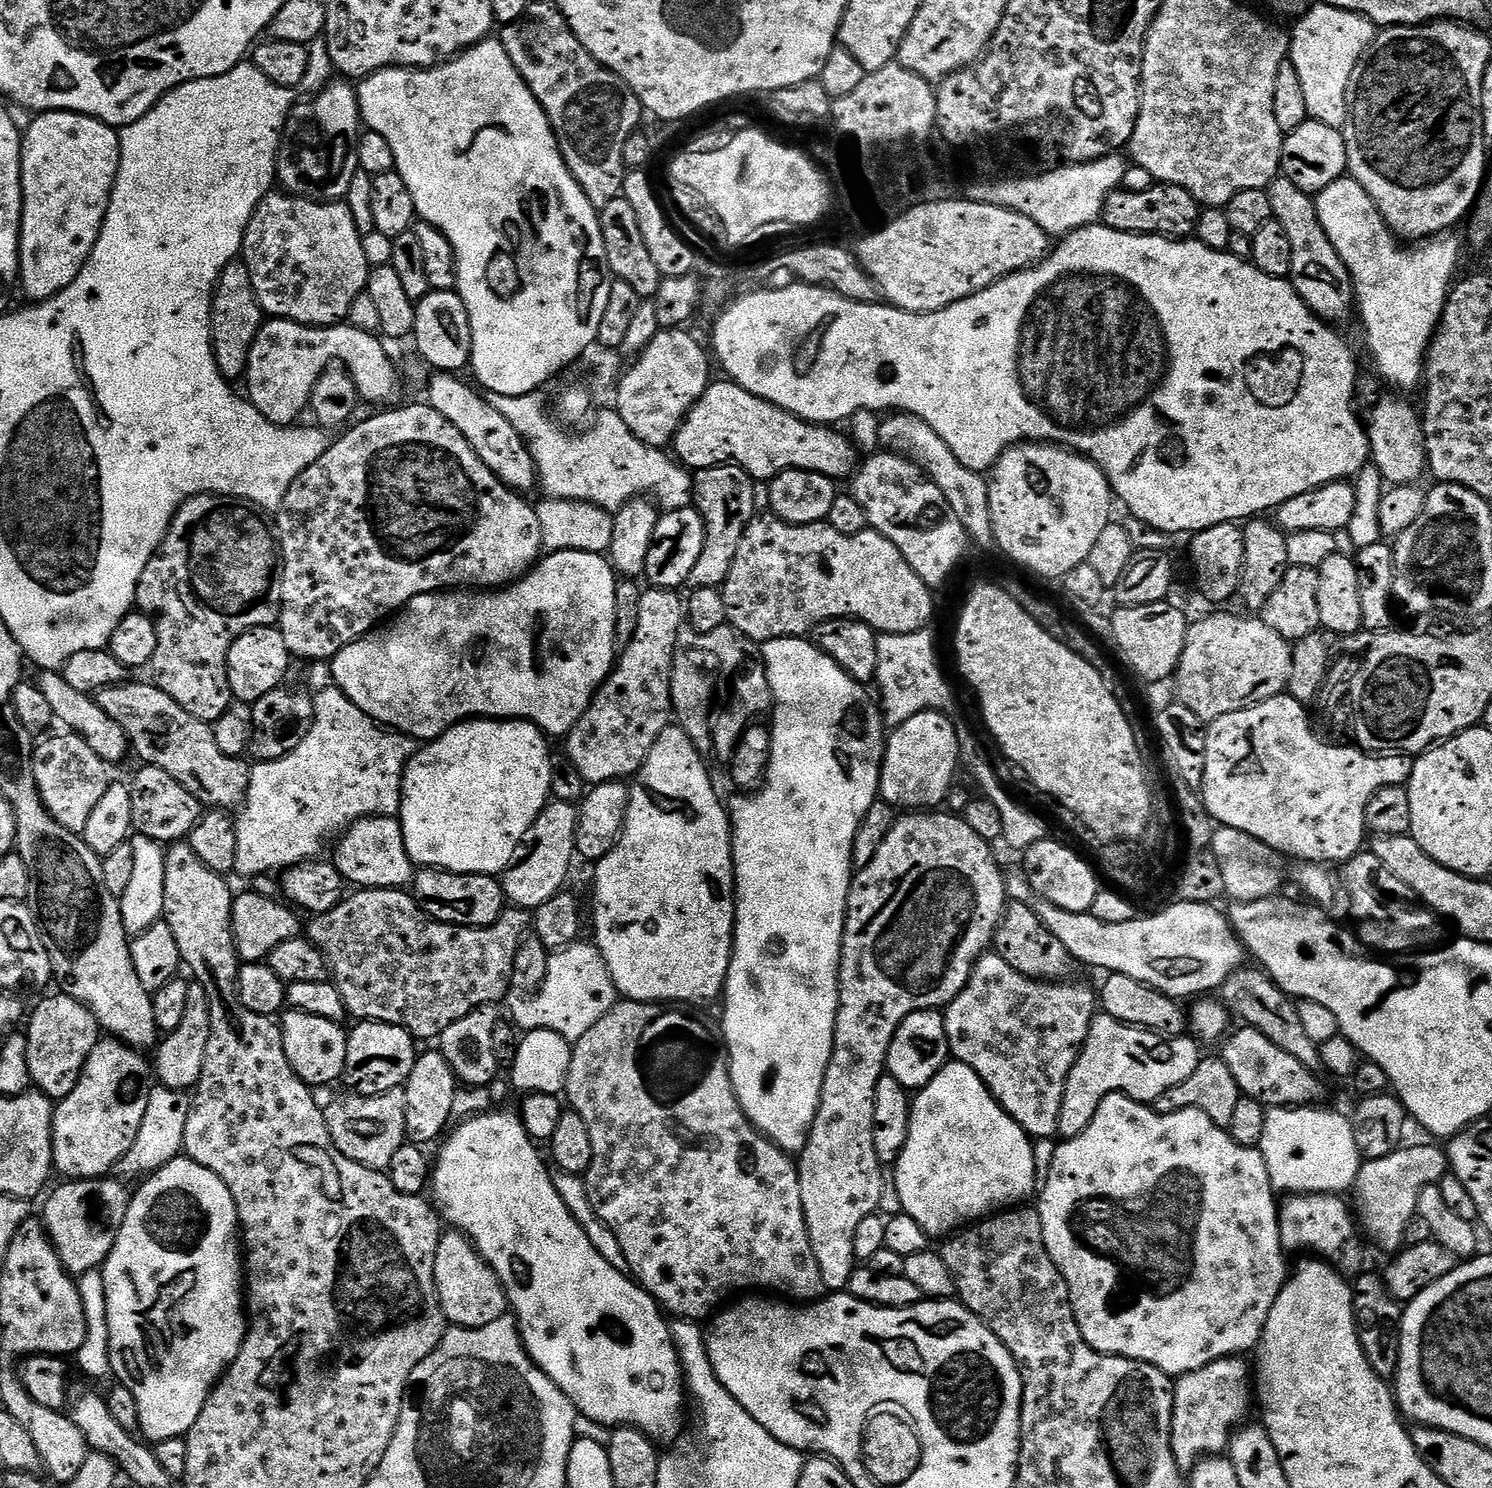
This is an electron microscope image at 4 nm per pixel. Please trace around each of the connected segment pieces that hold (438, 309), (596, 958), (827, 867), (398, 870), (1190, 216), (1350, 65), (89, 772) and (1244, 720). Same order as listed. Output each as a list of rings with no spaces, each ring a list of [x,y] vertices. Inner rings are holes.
[[[453,290],[450,292],[428,291],[422,299],[416,301],[416,321],[412,331],[416,348],[420,351],[419,359],[425,364],[428,363],[432,370],[436,372],[450,372],[460,374],[469,367],[472,358],[472,331],[470,330],[470,318],[466,306],[462,302],[459,292]]]
[[[577,942],[560,952],[551,953],[546,966],[546,980],[542,982],[540,989],[531,995],[520,994],[515,997],[517,1000],[512,1004],[510,1020],[517,1029],[524,1032],[533,1032],[539,1028],[554,1030],[554,1034],[562,1034],[562,1038],[575,1042],[578,1038],[582,1038],[582,1034],[586,1034],[586,1030],[590,1030],[590,1026],[594,1026],[594,1022],[598,1022],[598,1018],[602,1018],[618,1003],[618,993],[612,981],[612,975],[599,948],[595,943],[584,943]]]
[[[787,636],[777,640],[763,641],[762,663],[768,675],[768,686],[772,691],[770,708],[770,747],[768,749],[767,771],[762,783],[747,794],[736,794],[730,800],[730,819],[732,822],[732,869],[736,875],[736,929],[732,931],[732,961],[728,967],[728,977],[724,983],[724,1028],[722,1043],[728,1057],[728,1073],[732,1079],[732,1089],[748,1115],[748,1121],[764,1133],[772,1143],[789,1154],[798,1154],[808,1141],[808,1129],[812,1127],[816,1111],[820,1105],[822,1086],[826,1078],[828,1063],[832,1057],[832,1043],[836,1029],[836,1011],[840,1001],[840,947],[844,937],[844,919],[848,909],[848,892],[852,888],[854,865],[852,846],[858,834],[858,826],[870,810],[870,806],[880,794],[880,766],[884,762],[886,725],[879,707],[868,697],[861,681],[854,679],[834,658],[830,658],[817,648],[811,639]]]
[[[367,816],[356,820],[335,841],[336,853],[330,856],[342,878],[357,889],[398,888],[407,889],[414,879],[414,861],[408,853],[408,841],[395,816]]]
[[[1153,183],[1146,190],[1126,190],[1123,186],[1109,193],[1100,211],[1100,220],[1107,228],[1139,236],[1188,238],[1195,233],[1202,206],[1182,186]]]
[[[1326,2],[1315,4],[1299,17],[1301,20],[1297,22],[1296,29],[1291,29],[1290,59],[1302,82],[1302,95],[1306,98],[1309,117],[1331,128],[1343,129],[1348,109],[1346,90],[1350,86],[1350,74],[1354,74],[1358,58],[1362,58],[1378,28],[1359,12],[1335,8]]]
[[[79,734],[63,735],[49,735],[35,745],[32,773],[36,779],[38,794],[51,816],[66,830],[83,834],[90,813],[108,789],[110,766],[105,760],[98,758],[94,750],[90,750],[88,743]]]
[[[1281,694],[1271,696],[1269,700],[1263,700],[1257,704],[1251,703],[1242,710],[1234,710],[1234,714],[1222,714],[1222,718],[1211,721],[1206,728],[1206,764],[1204,770],[1204,783],[1202,785],[1202,799],[1205,810],[1217,825],[1233,828],[1245,832],[1251,836],[1258,845],[1265,848],[1273,848],[1276,852],[1285,852],[1288,856],[1297,856],[1300,862],[1311,862],[1323,865],[1324,860],[1336,860],[1343,862],[1354,858],[1365,847],[1363,836],[1366,836],[1364,827],[1364,815],[1366,814],[1366,802],[1374,798],[1374,794],[1386,786],[1404,786],[1408,783],[1410,775],[1410,760],[1404,754],[1377,754],[1367,752],[1361,754],[1357,748],[1351,746],[1339,746],[1335,748],[1332,744],[1323,744],[1318,737],[1312,733],[1312,724],[1308,721],[1309,709],[1299,704],[1290,695]]]

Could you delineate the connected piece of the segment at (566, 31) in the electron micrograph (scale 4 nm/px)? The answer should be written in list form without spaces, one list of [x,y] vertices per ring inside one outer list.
[[[529,3],[523,18],[503,25],[501,32],[500,45],[510,54],[510,62],[530,86],[534,98],[538,98],[570,174],[574,174],[597,210],[614,202],[624,191],[626,167],[622,148],[632,132],[641,127],[642,109],[634,90],[578,42],[555,3]]]

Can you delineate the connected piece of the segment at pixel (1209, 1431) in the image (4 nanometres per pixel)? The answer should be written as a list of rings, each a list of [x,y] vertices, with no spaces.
[[[1239,1355],[1227,1356],[1175,1381],[1172,1389],[1172,1454],[1180,1470],[1190,1470],[1200,1460],[1221,1455],[1227,1449],[1233,1432],[1245,1423],[1244,1415],[1248,1407],[1254,1404],[1254,1384],[1250,1379],[1249,1365],[1247,1368],[1240,1360],[1243,1359]]]

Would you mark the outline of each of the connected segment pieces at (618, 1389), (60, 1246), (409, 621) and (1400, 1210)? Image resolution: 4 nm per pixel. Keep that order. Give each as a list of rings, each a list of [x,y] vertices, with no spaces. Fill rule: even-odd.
[[[496,1111],[457,1123],[439,1145],[440,1157],[435,1157],[430,1172],[430,1192],[436,1195],[434,1204],[439,1215],[447,1223],[449,1220],[455,1231],[463,1232],[498,1274],[528,1357],[569,1396],[583,1419],[585,1416],[596,1424],[637,1428],[656,1442],[675,1441],[684,1428],[686,1385],[669,1321],[664,1321],[665,1313],[635,1279],[610,1266],[594,1250],[586,1230],[570,1214],[566,1202],[558,1198],[553,1173],[548,1172],[549,1165],[546,1160],[544,1165],[536,1149],[539,1147],[524,1129],[519,1115],[515,1111]]]
[[[101,1178],[99,1180],[68,1180],[60,1182],[56,1189],[53,1187],[47,1193],[48,1201],[44,1204],[42,1219],[48,1236],[52,1239],[54,1250],[62,1262],[62,1266],[73,1278],[81,1278],[87,1272],[94,1273],[107,1260],[110,1250],[114,1250],[114,1242],[124,1225],[128,1207],[132,1201],[133,1193],[123,1188],[125,1185],[119,1179]]]
[[[553,552],[545,555],[531,570],[524,573],[519,580],[495,590],[445,590],[442,592],[423,592],[405,604],[399,612],[387,621],[386,627],[377,627],[367,632],[361,640],[355,640],[346,646],[330,661],[335,687],[340,688],[377,724],[385,728],[402,732],[417,742],[436,740],[443,732],[450,730],[455,724],[463,724],[465,720],[491,718],[494,720],[526,720],[536,725],[545,737],[563,737],[573,726],[574,717],[578,718],[584,709],[592,704],[592,698],[600,685],[608,678],[618,656],[616,635],[614,634],[614,590],[618,576],[611,563],[599,552]],[[556,708],[560,708],[560,720],[556,720]]]
[[[1418,1144],[1416,1146],[1402,1146],[1391,1152],[1384,1158],[1367,1160],[1359,1170],[1352,1187],[1354,1208],[1361,1229],[1386,1252],[1394,1254],[1403,1247],[1404,1232],[1406,1226],[1416,1215],[1418,1194],[1427,1185],[1437,1184],[1449,1171],[1447,1153],[1440,1147],[1430,1144]]]

